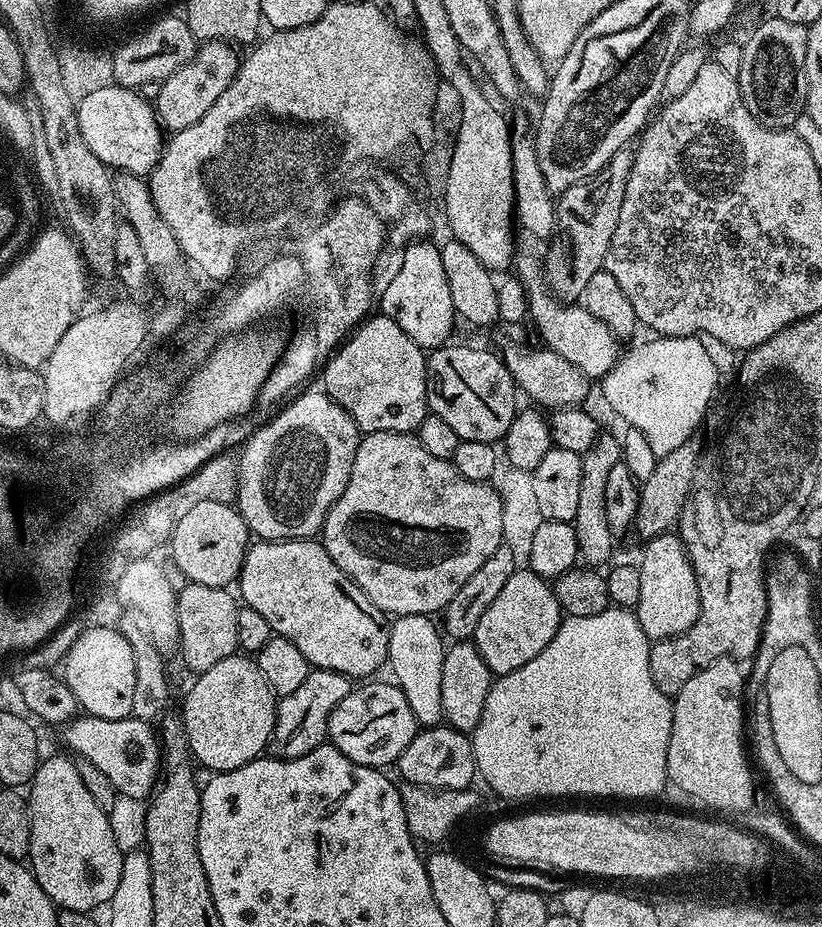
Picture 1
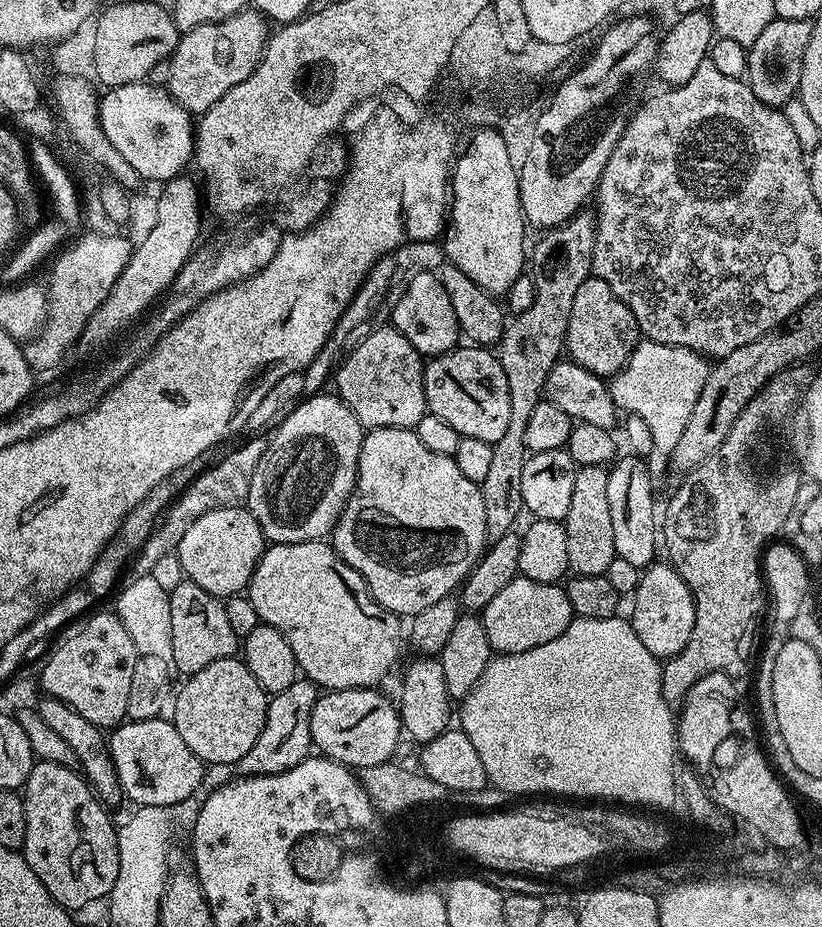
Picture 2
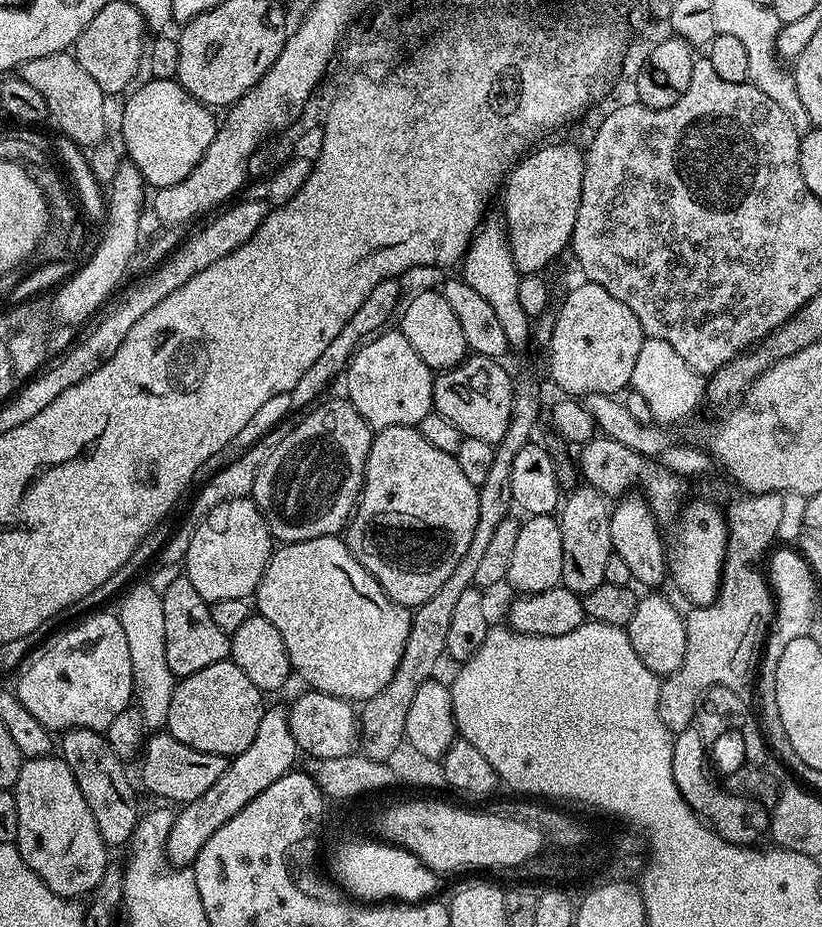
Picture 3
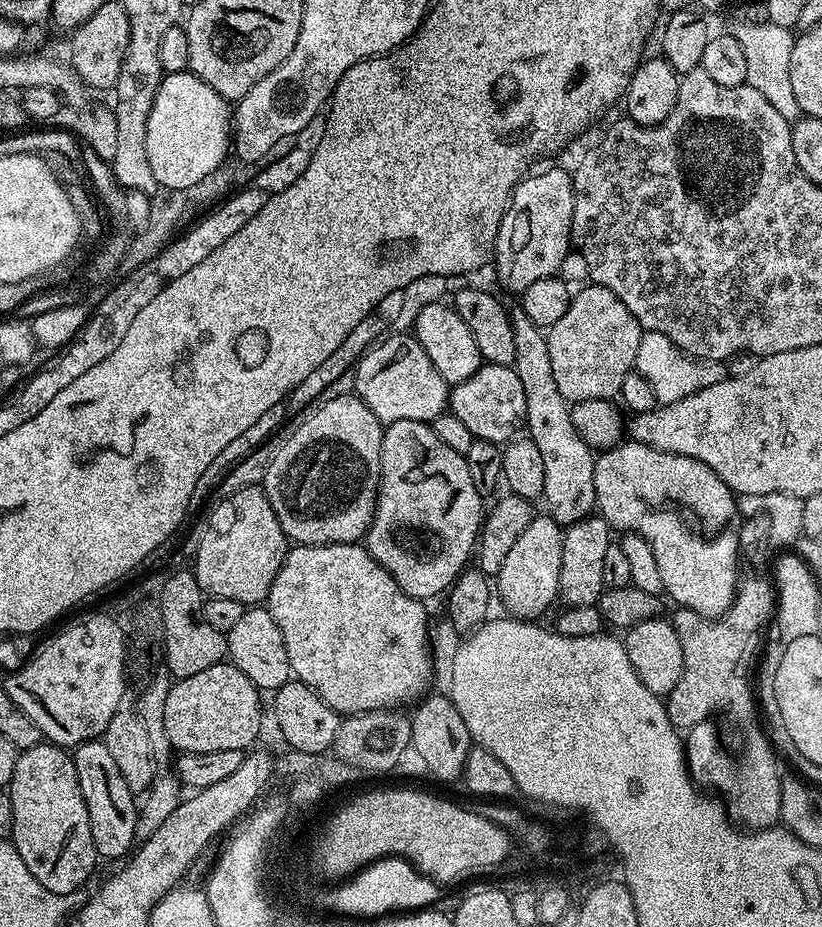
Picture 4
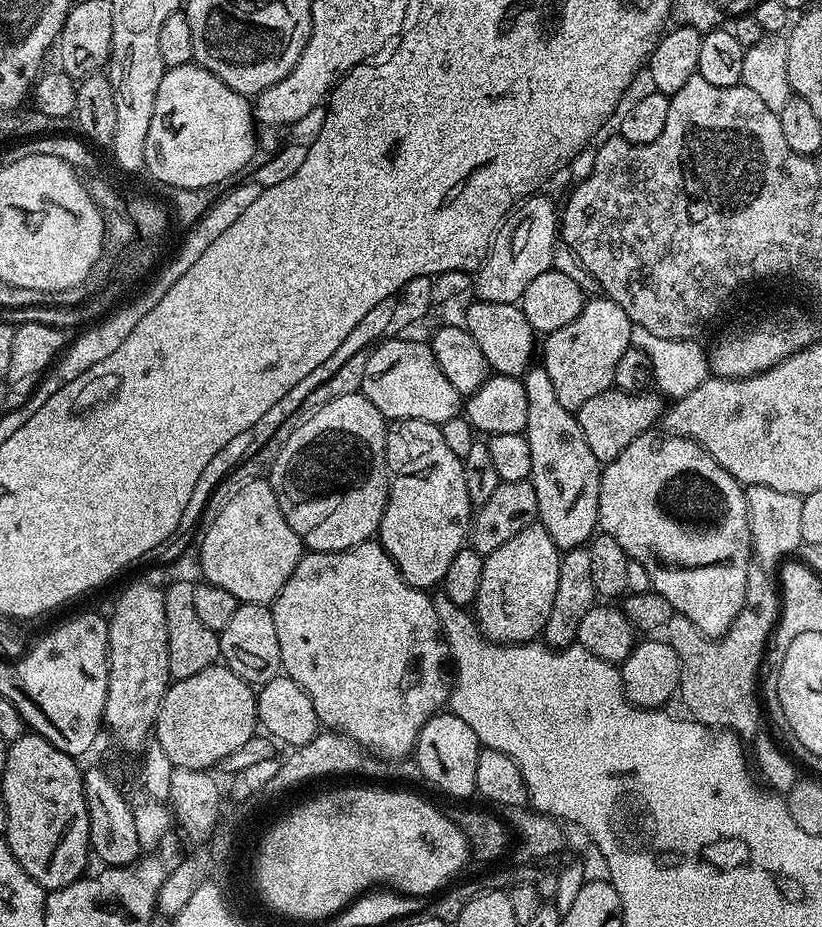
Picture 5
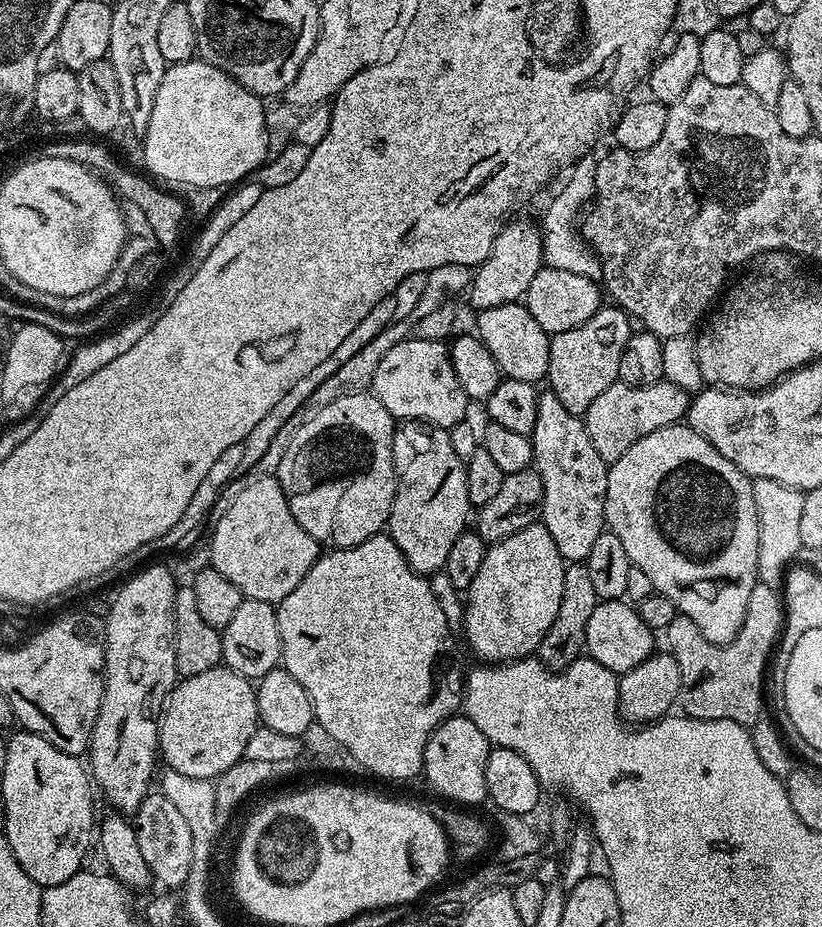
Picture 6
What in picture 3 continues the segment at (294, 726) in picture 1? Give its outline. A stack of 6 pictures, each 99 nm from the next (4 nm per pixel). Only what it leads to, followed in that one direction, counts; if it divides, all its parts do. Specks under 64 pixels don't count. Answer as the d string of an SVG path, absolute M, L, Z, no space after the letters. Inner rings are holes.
M265 707L262 722L258 722L258 734L254 742L250 742L250 746L246 746L246 750L242 750L237 756L231 757L226 774L222 774L222 778L218 778L218 782L214 782L214 786L210 786L206 794L189 800L179 809L176 821L167 829L167 840L164 844L167 863L172 866L195 865L210 834L214 834L218 826L230 822L230 818L234 818L234 814L238 814L238 810L242 810L246 802L258 798L258 794L262 794L266 786L274 786L278 778L293 771L295 764L292 763L296 756L298 757L298 749L294 734L290 730L287 711L283 707Z

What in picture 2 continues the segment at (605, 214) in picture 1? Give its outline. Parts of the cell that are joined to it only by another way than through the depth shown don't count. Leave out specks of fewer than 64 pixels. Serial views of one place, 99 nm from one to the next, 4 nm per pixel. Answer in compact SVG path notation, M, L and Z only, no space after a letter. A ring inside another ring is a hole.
M581 210L571 216L565 224L557 228L549 228L536 245L530 248L530 275L534 282L534 306L530 310L515 313L507 321L504 336L498 345L498 359L506 374L506 386L510 386L510 426L502 438L492 445L494 455L490 470L486 473L483 484L480 485L482 498L486 502L486 534L489 541L497 540L517 526L516 519L524 508L522 502L522 466L526 466L529 458L526 446L526 422L530 422L530 414L540 400L545 399L544 387L550 370L561 359L566 345L564 339L570 326L570 309L574 306L574 297L578 295L578 286L592 276L592 255L594 254L594 238L596 237L596 218L591 211Z

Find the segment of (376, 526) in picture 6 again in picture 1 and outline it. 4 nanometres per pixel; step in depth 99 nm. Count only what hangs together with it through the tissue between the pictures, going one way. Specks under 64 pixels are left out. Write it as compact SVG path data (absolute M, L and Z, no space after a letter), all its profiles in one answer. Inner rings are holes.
M320 390L306 391L301 391L271 419L261 423L261 428L245 442L244 449L238 455L234 506L242 514L249 533L260 540L315 537L324 527L324 516L334 506L334 502L342 498L342 490L346 490L346 482L350 482L354 454L360 445L362 433L352 415L335 404L327 394Z

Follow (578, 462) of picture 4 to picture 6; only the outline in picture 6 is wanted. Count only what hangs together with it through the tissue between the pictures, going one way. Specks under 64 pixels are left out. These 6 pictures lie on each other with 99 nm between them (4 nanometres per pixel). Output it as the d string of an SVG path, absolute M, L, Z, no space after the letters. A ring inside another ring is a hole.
M551 390L541 391L539 397L538 422L534 424L530 439L534 470L542 478L544 487L542 523L546 530L550 530L550 538L554 538L554 546L558 546L558 554L562 554L565 562L584 562L587 561L594 542L598 542L600 533L606 528L604 503L610 465L604 461L602 454L598 454L598 450L594 450L594 442L590 442L590 434L586 434L586 426L581 417L570 414L570 410L566 410L566 406L558 402Z

